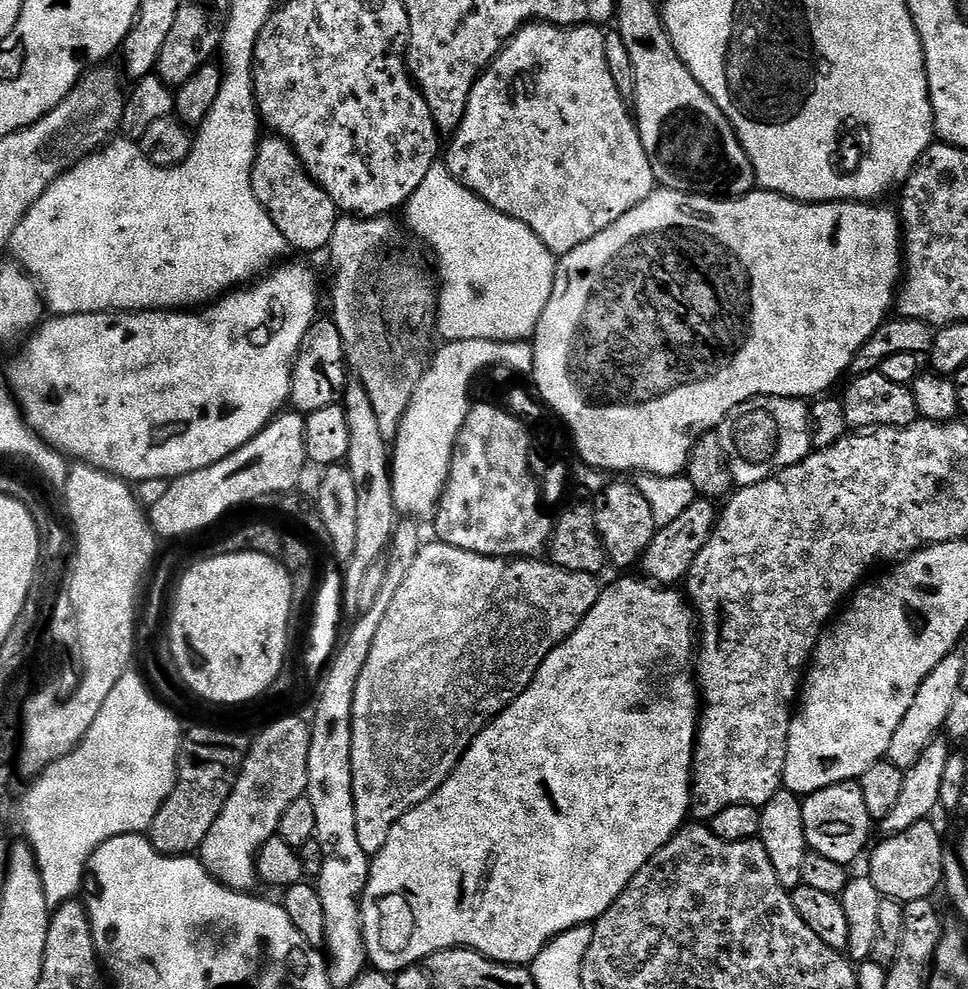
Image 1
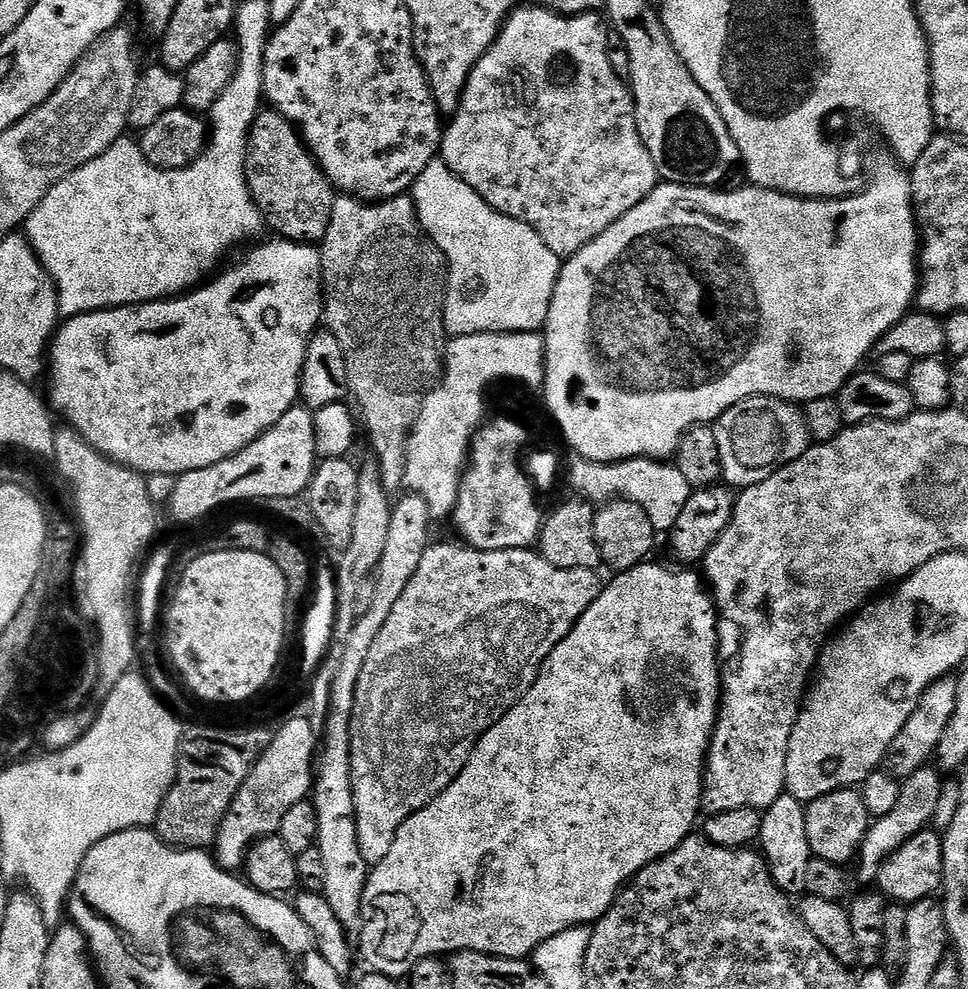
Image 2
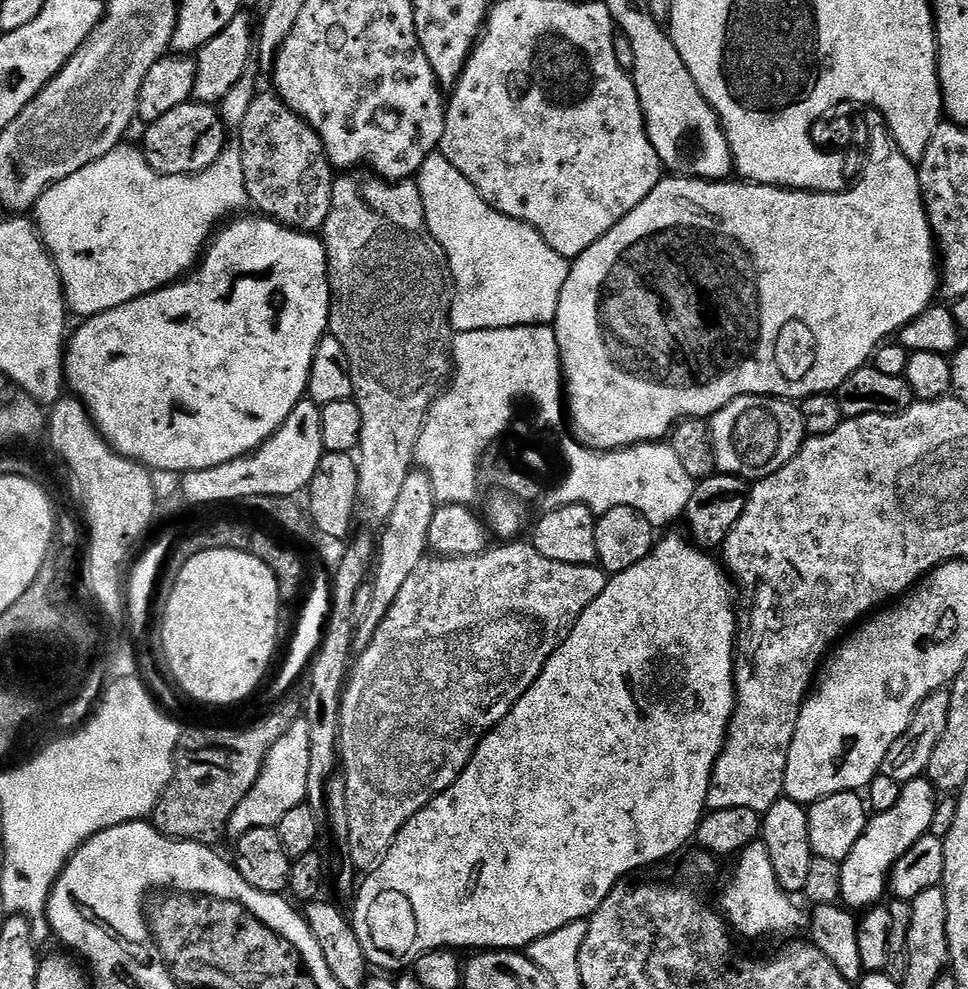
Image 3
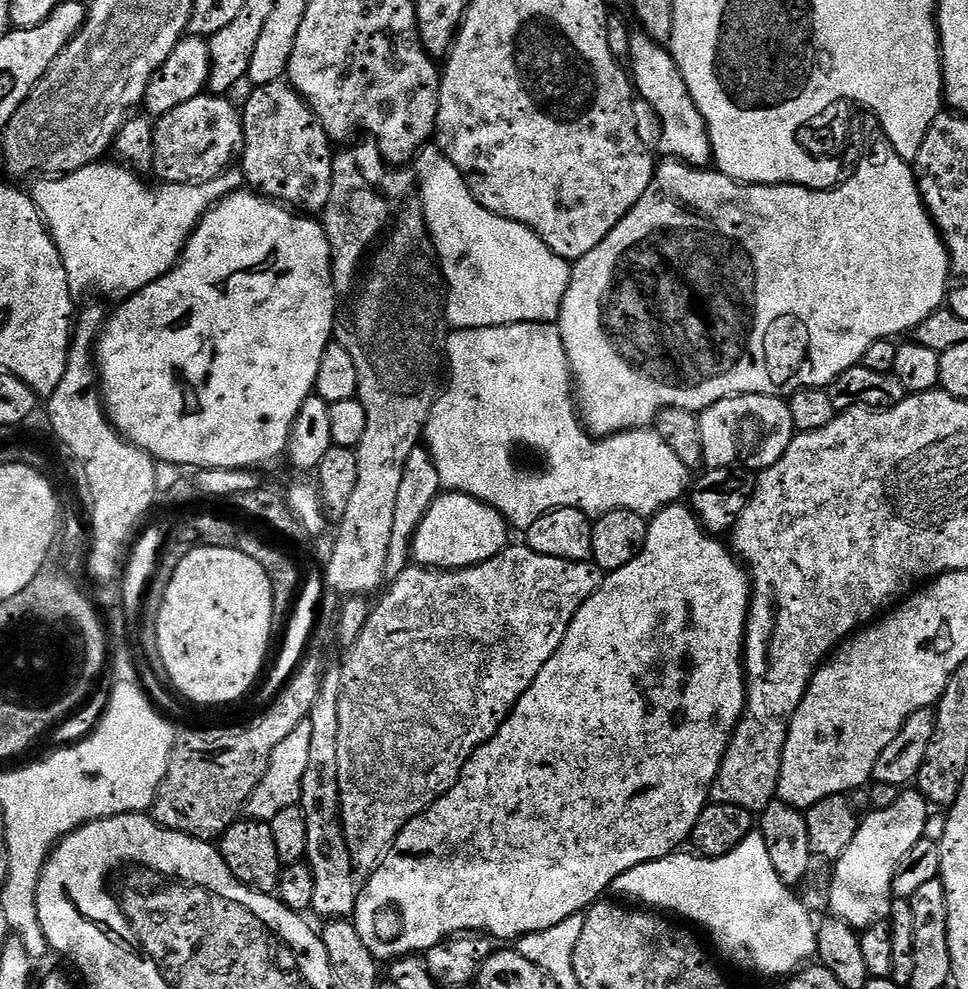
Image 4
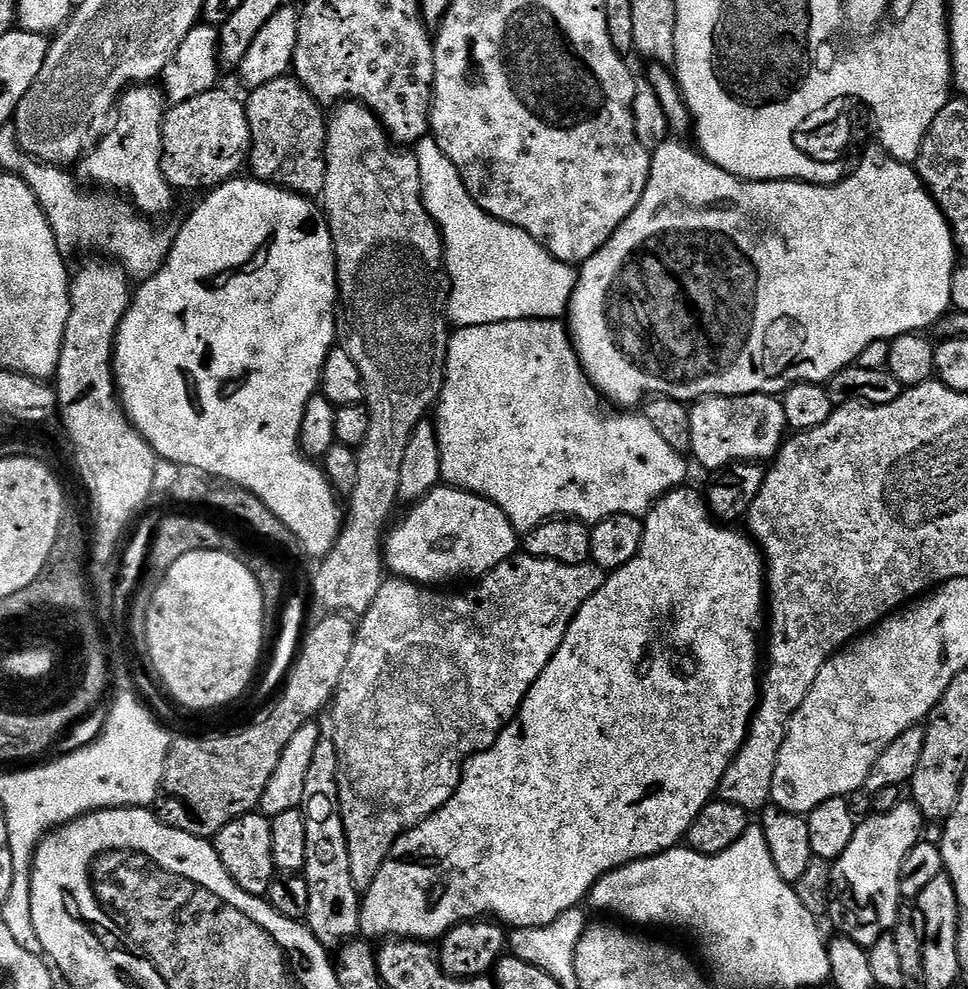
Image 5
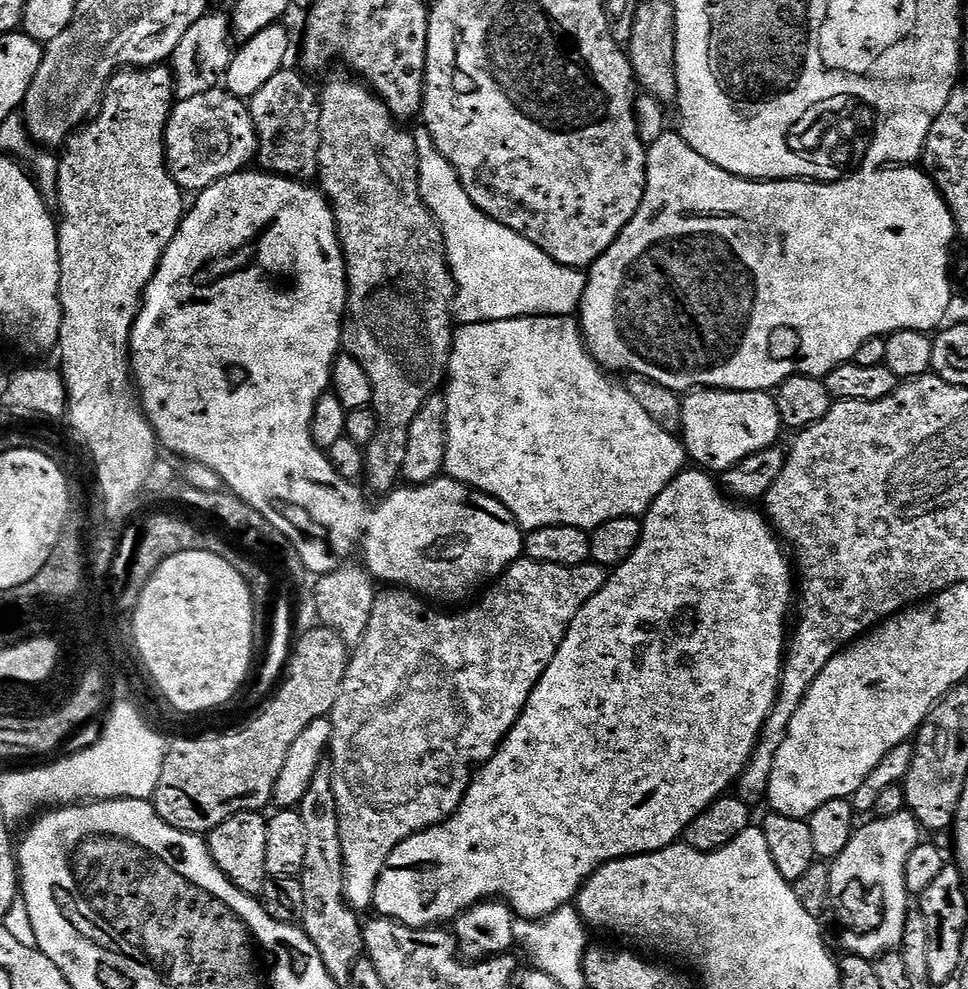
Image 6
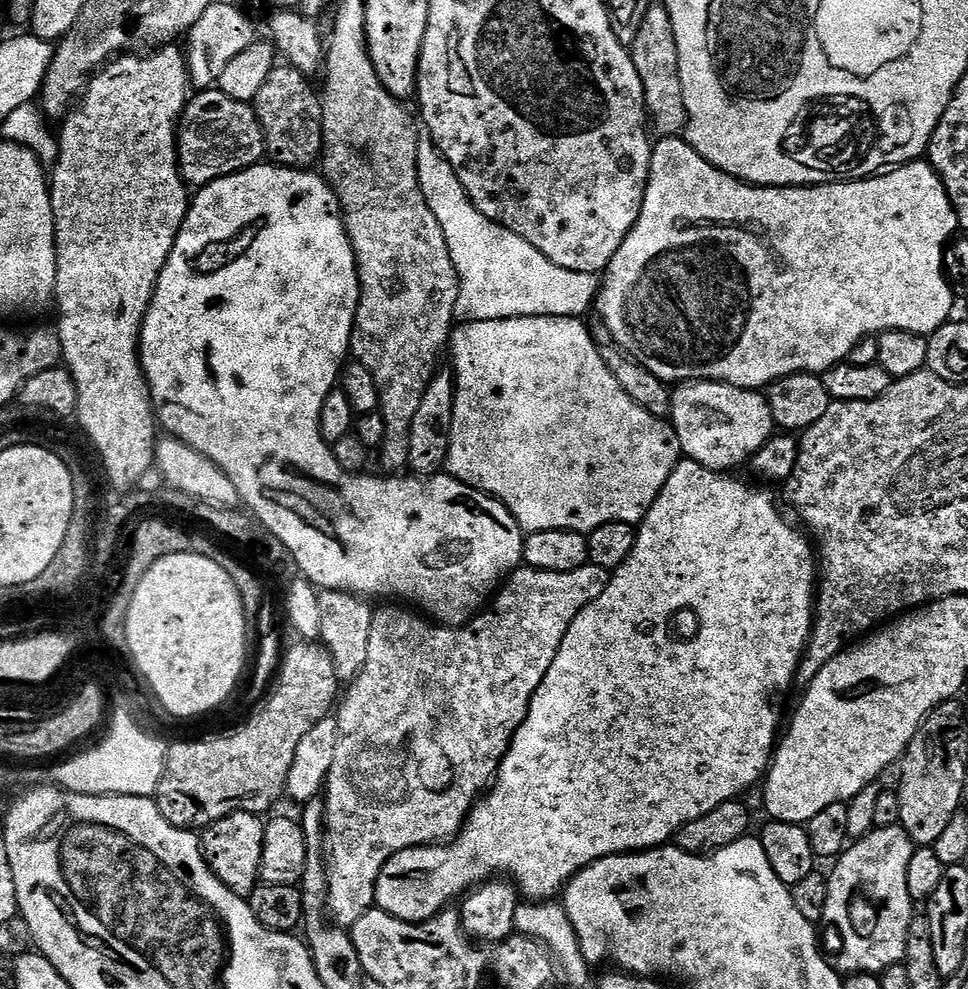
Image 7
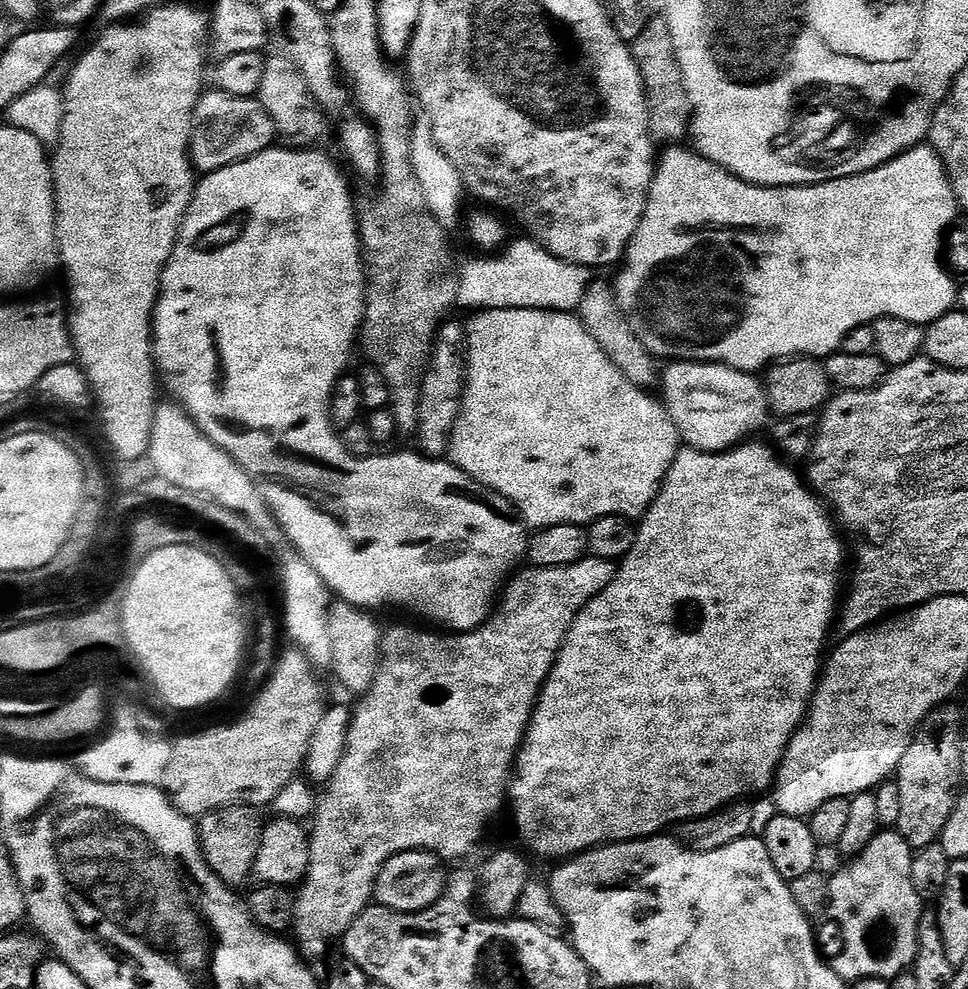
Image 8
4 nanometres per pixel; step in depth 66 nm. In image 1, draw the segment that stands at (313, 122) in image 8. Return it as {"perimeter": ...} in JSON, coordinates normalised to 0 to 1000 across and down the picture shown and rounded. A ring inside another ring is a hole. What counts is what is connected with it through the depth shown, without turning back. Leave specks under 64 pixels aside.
{"perimeter":[[[277,135],[270,141],[260,169],[260,187],[267,204],[271,204],[271,212],[279,216],[279,224],[287,229],[299,252],[333,256],[338,252],[349,221],[347,205],[324,180],[320,180],[306,151],[287,135]]]}

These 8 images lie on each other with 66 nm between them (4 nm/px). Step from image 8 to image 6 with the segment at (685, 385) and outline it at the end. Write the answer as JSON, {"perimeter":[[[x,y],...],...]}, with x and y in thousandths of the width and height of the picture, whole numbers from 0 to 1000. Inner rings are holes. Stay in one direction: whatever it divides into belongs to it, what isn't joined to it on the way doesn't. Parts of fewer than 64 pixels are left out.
{"perimeter":[[[746,392],[716,394],[706,401],[705,444],[716,470],[743,479],[762,467],[799,452],[808,438],[801,399],[791,396],[749,396]]]}

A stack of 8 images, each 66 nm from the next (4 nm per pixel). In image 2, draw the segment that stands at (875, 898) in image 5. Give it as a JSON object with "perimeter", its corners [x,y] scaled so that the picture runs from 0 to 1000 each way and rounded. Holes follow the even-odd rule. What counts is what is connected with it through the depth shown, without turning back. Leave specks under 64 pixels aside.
{"perimeter":[[[963,775],[949,777],[947,781],[940,783],[932,790],[924,819],[919,819],[919,823],[902,828],[897,841],[893,844],[893,852],[889,853],[886,862],[886,875],[888,874],[890,889],[897,890],[897,892],[904,891],[905,885],[913,875],[914,868],[921,863],[928,855],[932,855],[932,851],[936,851],[944,843],[956,840],[962,834],[972,800],[972,782]]]}

